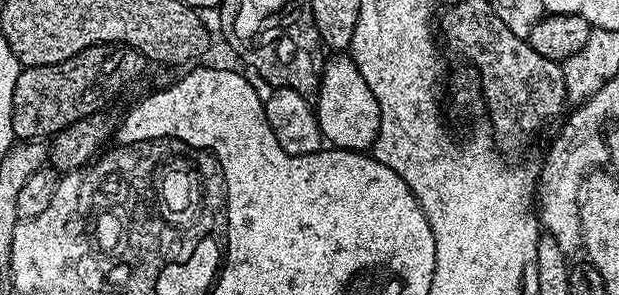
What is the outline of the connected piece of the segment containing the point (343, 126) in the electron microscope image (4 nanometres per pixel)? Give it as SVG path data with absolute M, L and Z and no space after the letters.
M335 53L324 62L323 76L319 79L319 89L313 106L319 117L323 138L332 148L362 152L374 148L381 125L377 97L373 97L369 85L365 85L365 77L361 77L350 54Z

